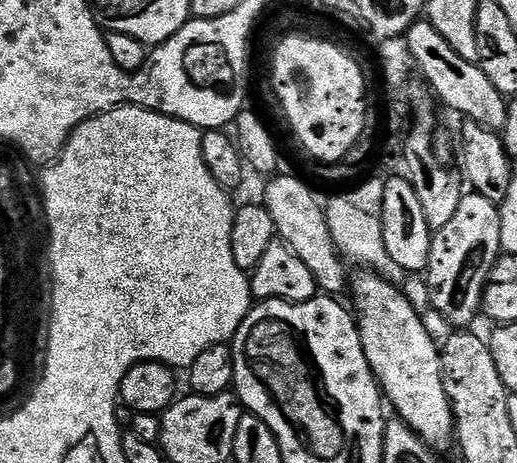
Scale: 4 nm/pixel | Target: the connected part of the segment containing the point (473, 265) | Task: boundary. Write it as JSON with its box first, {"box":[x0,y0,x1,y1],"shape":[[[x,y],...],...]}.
{"box":[427,191,501,330],"shape":[[[470,191],[462,195],[459,210],[447,226],[432,233],[433,245],[427,269],[429,300],[433,308],[457,330],[465,330],[483,312],[487,278],[501,259],[501,209],[498,204]]]}

